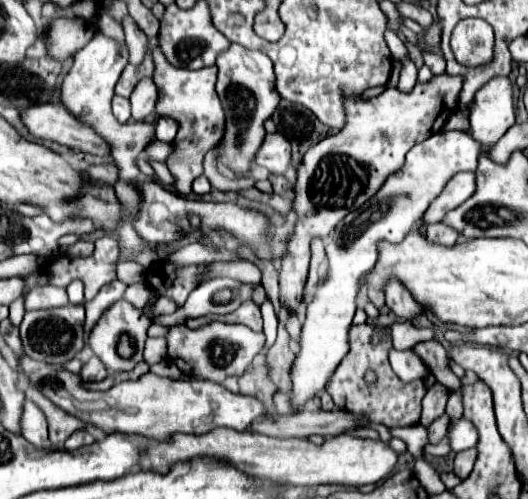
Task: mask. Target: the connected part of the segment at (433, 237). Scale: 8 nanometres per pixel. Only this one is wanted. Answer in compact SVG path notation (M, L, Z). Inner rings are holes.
M430 224L426 228L426 238L440 246L454 246L458 242L458 232L446 224Z

